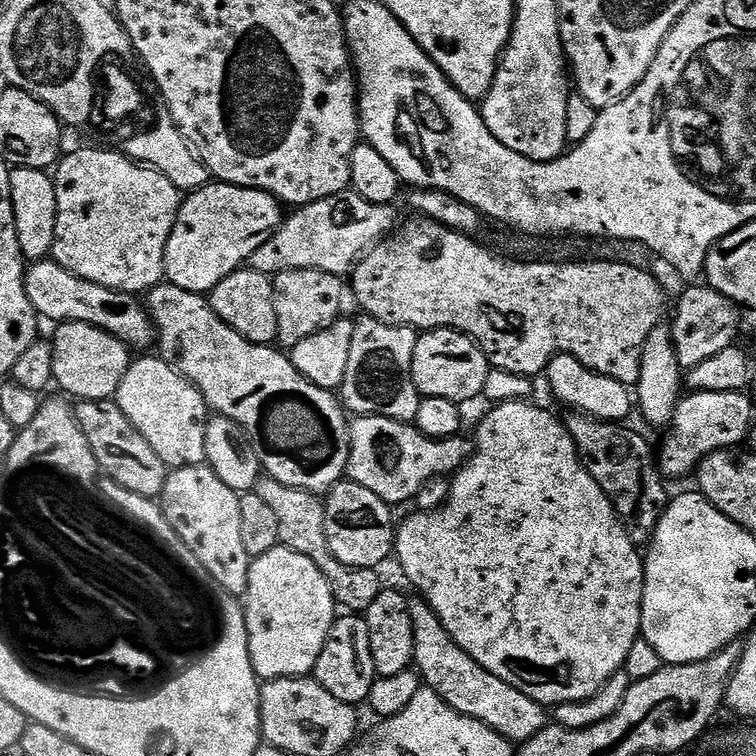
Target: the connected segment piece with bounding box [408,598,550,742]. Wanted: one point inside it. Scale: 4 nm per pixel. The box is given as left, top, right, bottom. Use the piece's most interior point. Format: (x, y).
(465, 685)

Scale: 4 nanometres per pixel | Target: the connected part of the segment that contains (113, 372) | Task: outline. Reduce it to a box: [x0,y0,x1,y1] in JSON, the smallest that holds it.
[51,320,130,400]

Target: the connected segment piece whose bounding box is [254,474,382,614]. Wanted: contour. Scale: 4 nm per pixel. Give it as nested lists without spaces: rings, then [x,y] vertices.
[[[267,474],[261,475],[254,490],[258,498],[263,498],[270,505],[270,511],[278,517],[280,544],[298,554],[306,554],[306,558],[310,558],[310,562],[314,562],[314,566],[322,570],[326,582],[330,582],[332,597],[345,613],[367,613],[374,598],[378,598],[382,590],[379,576],[381,573],[374,568],[346,566],[346,562],[338,562],[338,558],[334,558],[334,550],[330,550],[330,542],[326,538],[324,500],[317,493],[294,486],[282,486],[282,482],[272,479]]]

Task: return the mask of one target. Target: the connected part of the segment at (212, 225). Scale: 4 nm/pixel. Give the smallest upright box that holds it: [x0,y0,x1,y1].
[164,182,286,294]

